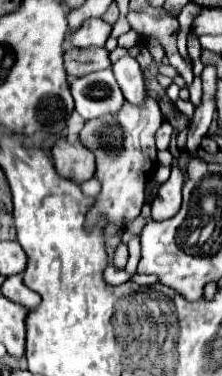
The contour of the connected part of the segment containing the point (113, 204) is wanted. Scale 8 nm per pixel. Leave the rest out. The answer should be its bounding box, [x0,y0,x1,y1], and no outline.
[80,97,162,227]

